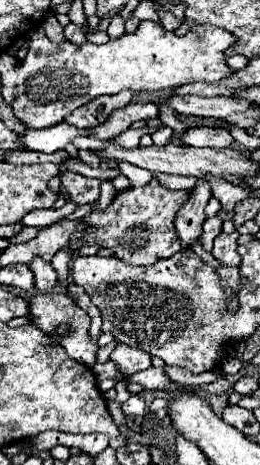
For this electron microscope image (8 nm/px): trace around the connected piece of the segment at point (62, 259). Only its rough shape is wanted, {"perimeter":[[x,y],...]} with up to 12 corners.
{"perimeter":[[68,246],[52,260],[58,284],[62,288],[68,284],[68,264],[72,254]]}

